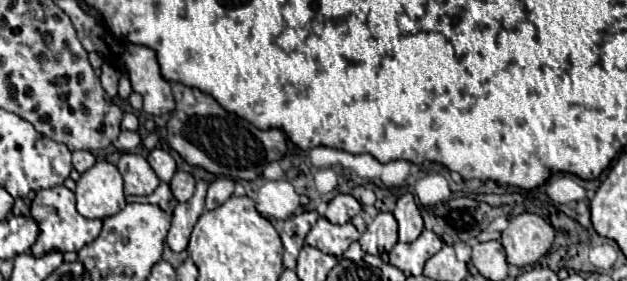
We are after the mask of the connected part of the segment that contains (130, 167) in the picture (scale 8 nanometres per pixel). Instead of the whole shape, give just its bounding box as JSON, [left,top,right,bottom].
[117,152,159,196]

